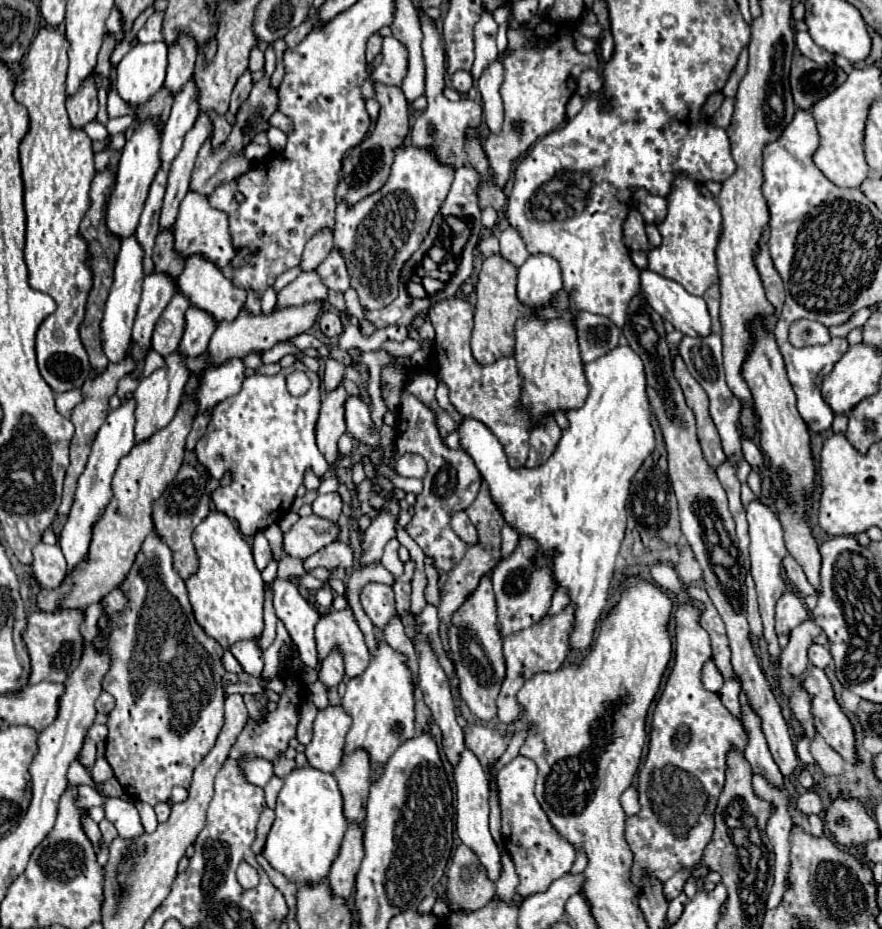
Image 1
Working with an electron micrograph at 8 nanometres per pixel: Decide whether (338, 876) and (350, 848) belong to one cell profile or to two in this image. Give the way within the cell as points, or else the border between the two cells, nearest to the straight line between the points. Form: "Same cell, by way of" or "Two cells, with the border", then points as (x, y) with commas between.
Same cell, by way of (340, 862)

